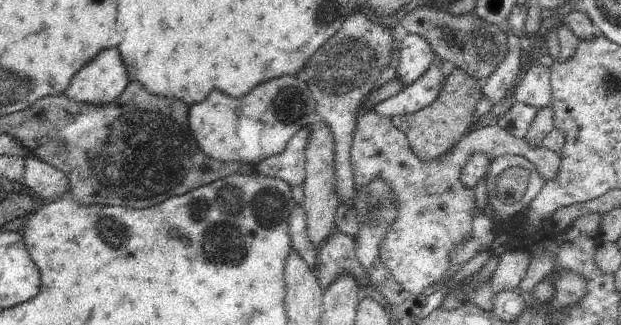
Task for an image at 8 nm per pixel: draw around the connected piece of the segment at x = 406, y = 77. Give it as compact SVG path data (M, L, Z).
M408 33L400 44L399 60L395 76L404 88L410 87L437 58L425 38Z

